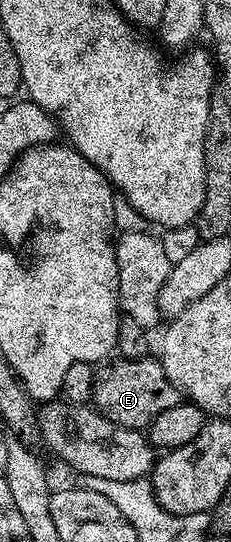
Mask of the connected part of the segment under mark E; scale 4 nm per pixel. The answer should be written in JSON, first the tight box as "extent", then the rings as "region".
{"extent":[91,357,179,428],"region":[[[121,357],[117,361],[118,363],[110,362],[108,365],[96,368],[91,398],[92,406],[99,414],[120,427],[148,428],[149,423],[155,421],[155,417],[159,417],[159,413],[163,413],[163,409],[171,409],[179,401],[177,386],[169,380],[163,365],[156,358],[125,359]]]}

